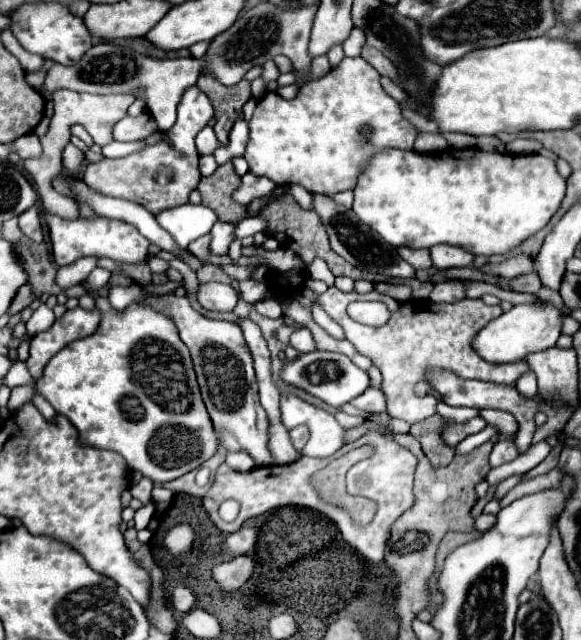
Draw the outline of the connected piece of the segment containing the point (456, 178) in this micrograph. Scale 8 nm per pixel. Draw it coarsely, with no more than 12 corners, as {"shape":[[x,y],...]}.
{"shape":[[385,148],[353,212],[393,248],[507,254],[565,178],[541,154]]}

